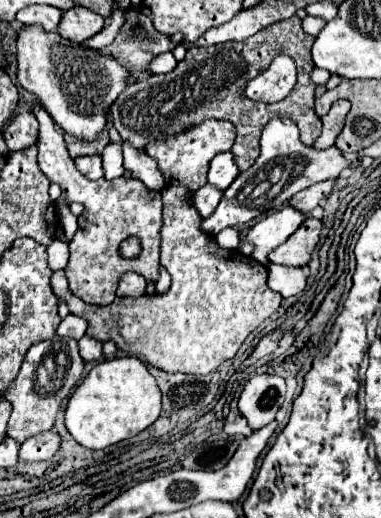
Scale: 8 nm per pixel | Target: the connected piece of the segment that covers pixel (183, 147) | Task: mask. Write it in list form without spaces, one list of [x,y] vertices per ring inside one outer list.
[[[204,120],[204,122],[196,124],[194,128],[188,128],[182,134],[154,140],[144,150],[152,158],[158,160],[160,170],[162,170],[166,180],[166,185],[182,184],[182,186],[186,186],[190,190],[196,190],[196,188],[202,188],[208,182],[206,174],[208,174],[210,160],[218,152],[230,150],[232,144],[234,144],[234,138],[236,138],[236,130],[234,130],[234,126],[230,122],[224,122],[224,120]]]

